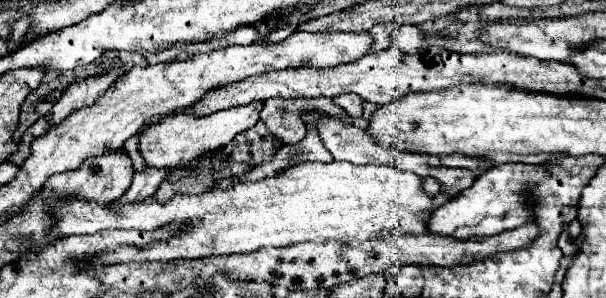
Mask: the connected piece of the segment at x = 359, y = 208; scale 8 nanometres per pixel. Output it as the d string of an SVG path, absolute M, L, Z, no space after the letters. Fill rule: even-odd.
M346 161L332 163L298 163L278 177L268 177L256 183L238 183L228 191L210 189L200 195L174 195L166 205L160 205L152 197L140 203L122 203L120 211L110 211L108 205L98 205L94 201L70 199L62 201L58 211L58 225L52 229L50 237L58 235L78 235L78 233L98 233L102 229L140 229L152 231L166 223L190 221L190 229L174 239L154 243L148 249L120 247L108 251L102 257L94 257L94 263L122 263L122 261L176 261L176 259L200 259L226 253L252 253L260 247L286 247L304 241L350 241L354 237L382 237L382 233L402 231L406 235L422 235L426 231L426 219L432 207L432 195L422 187L422 179L410 171L402 171L390 165L354 165Z

